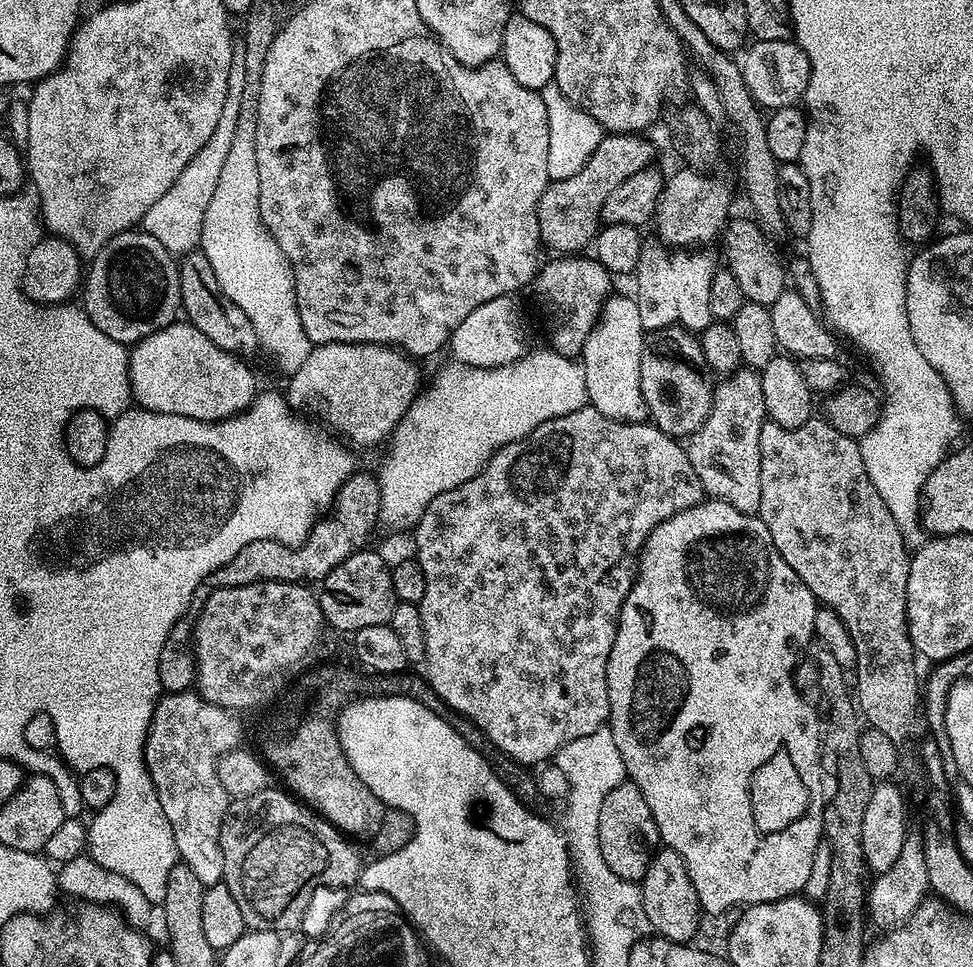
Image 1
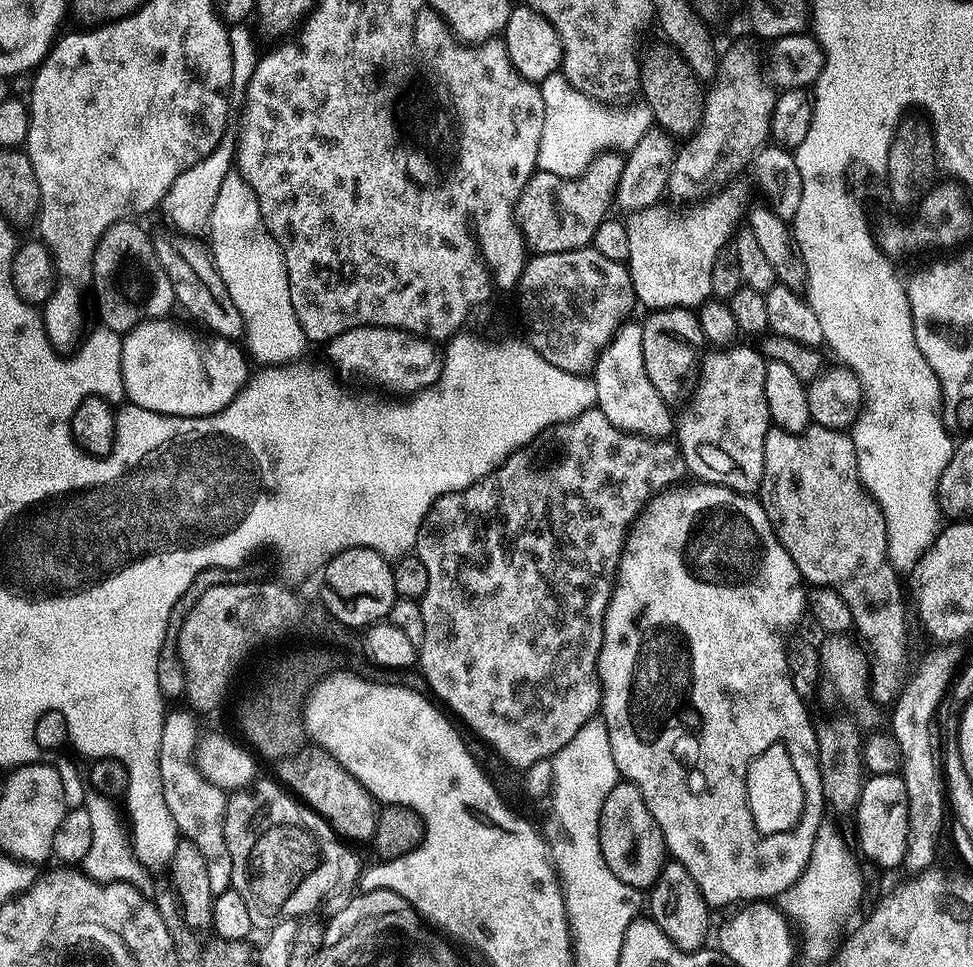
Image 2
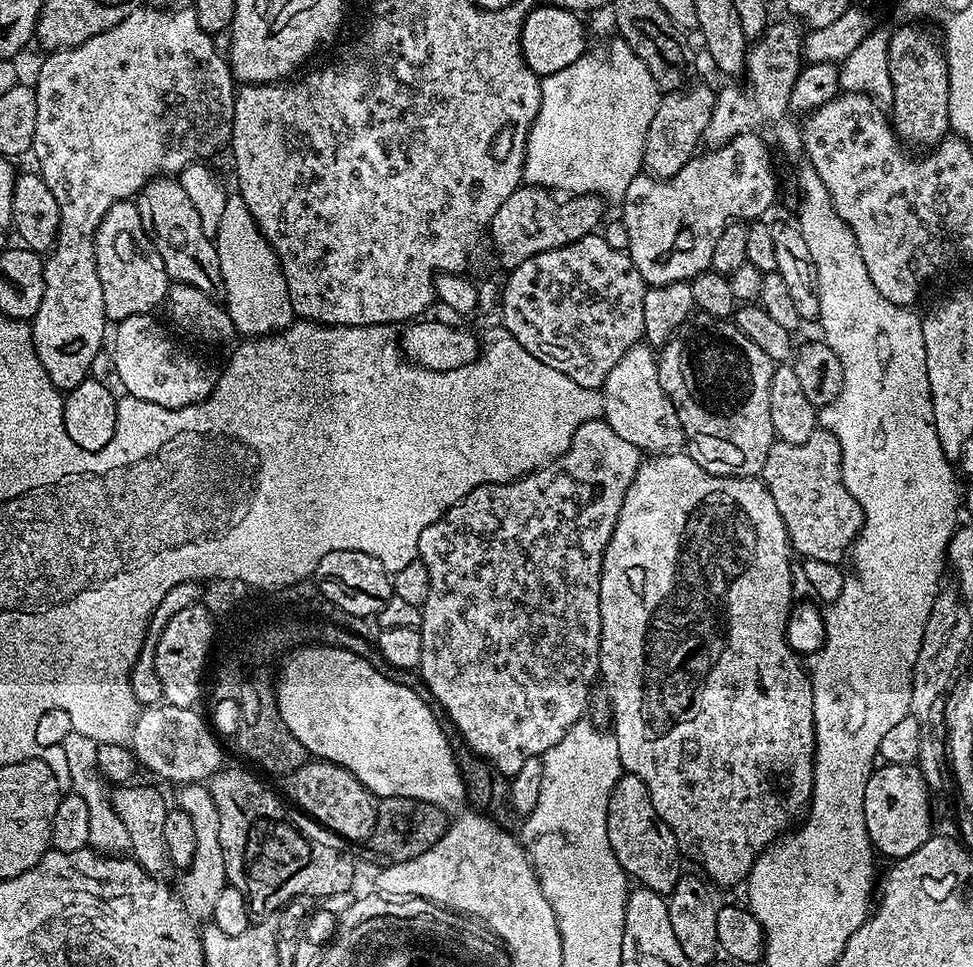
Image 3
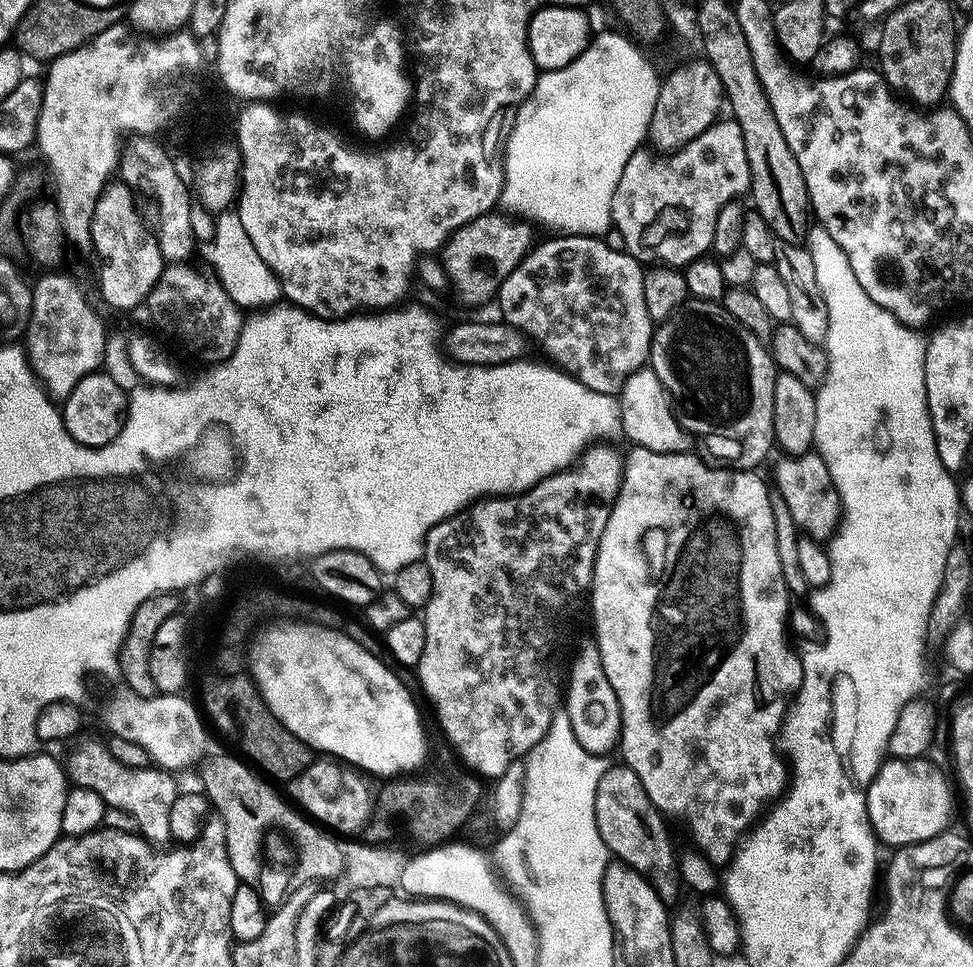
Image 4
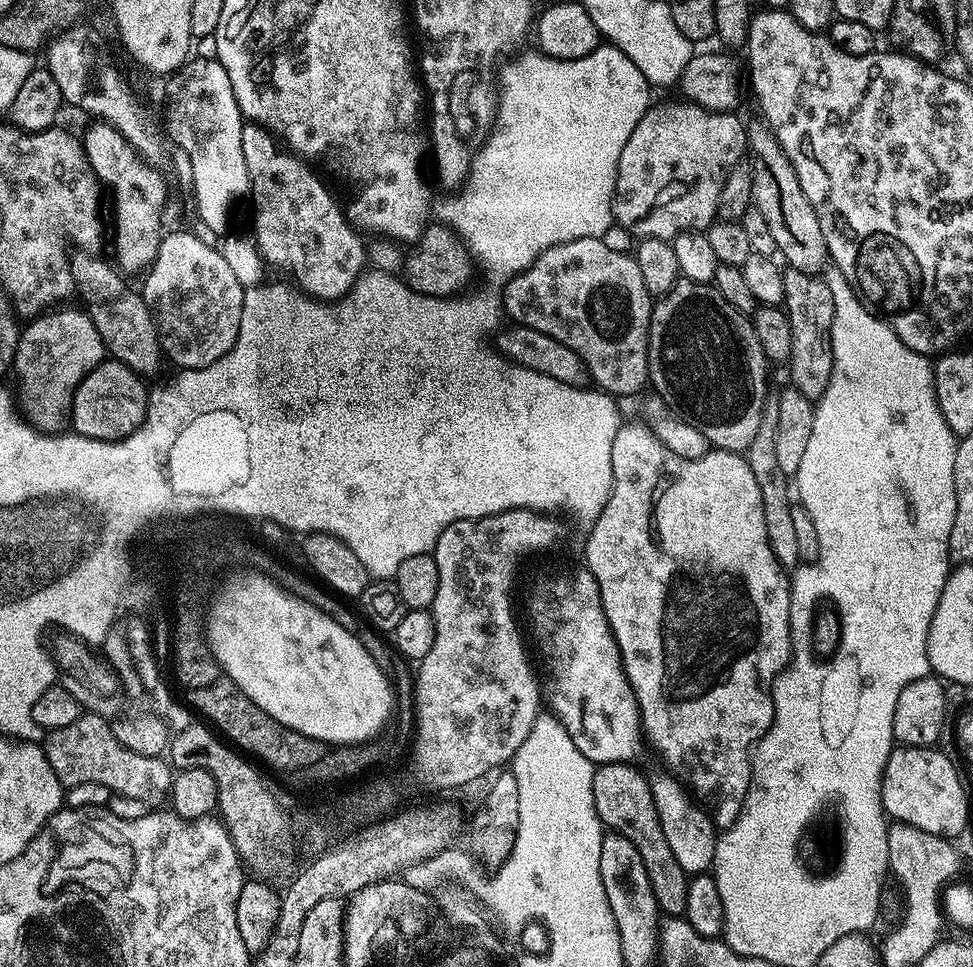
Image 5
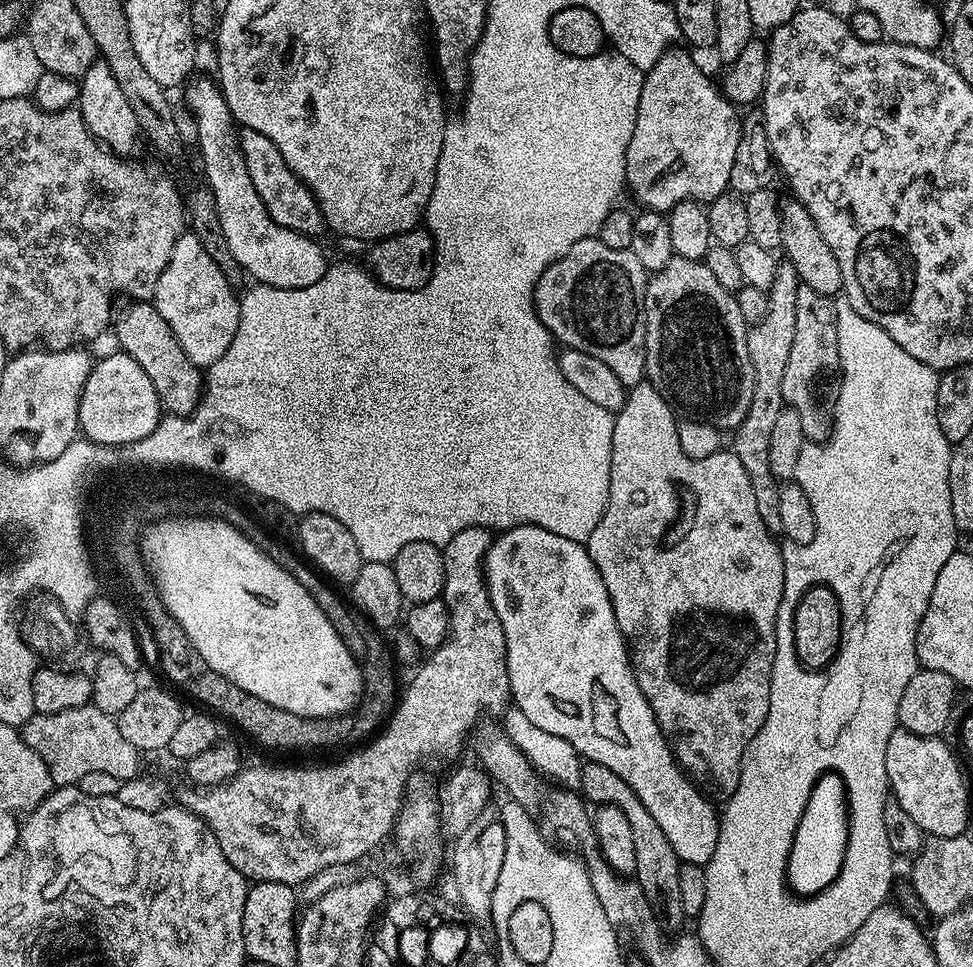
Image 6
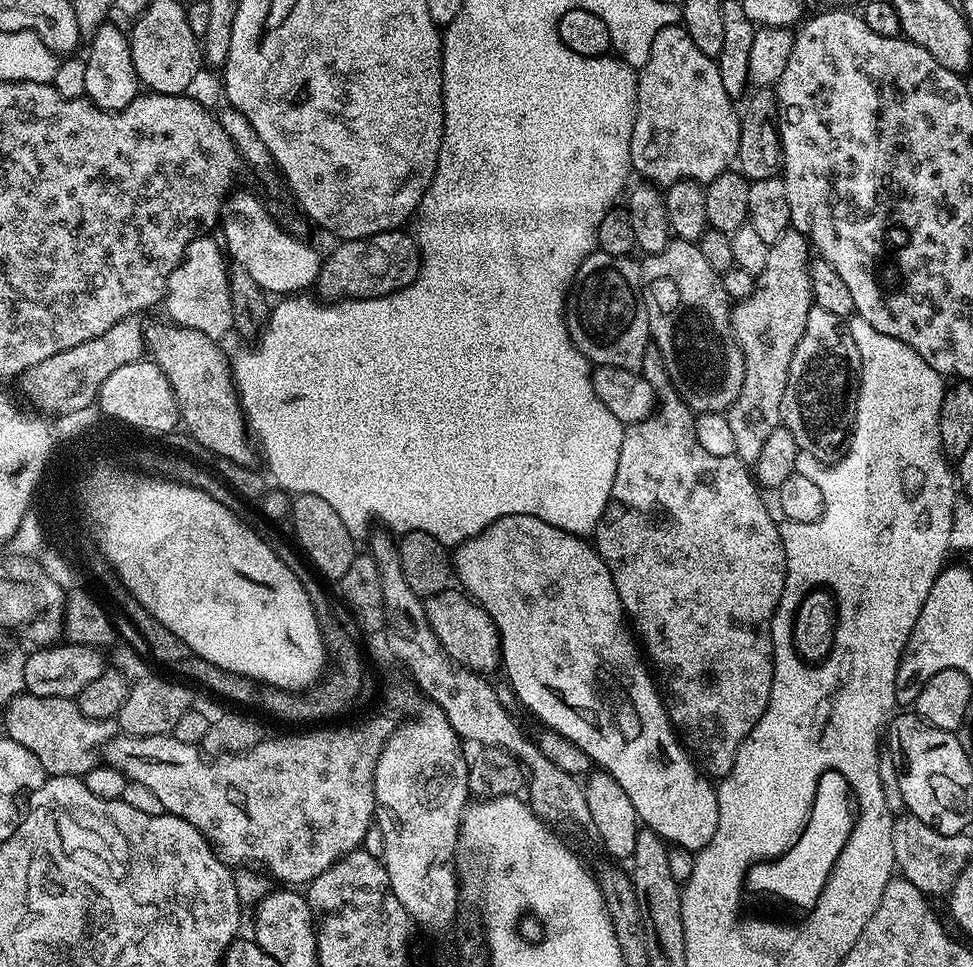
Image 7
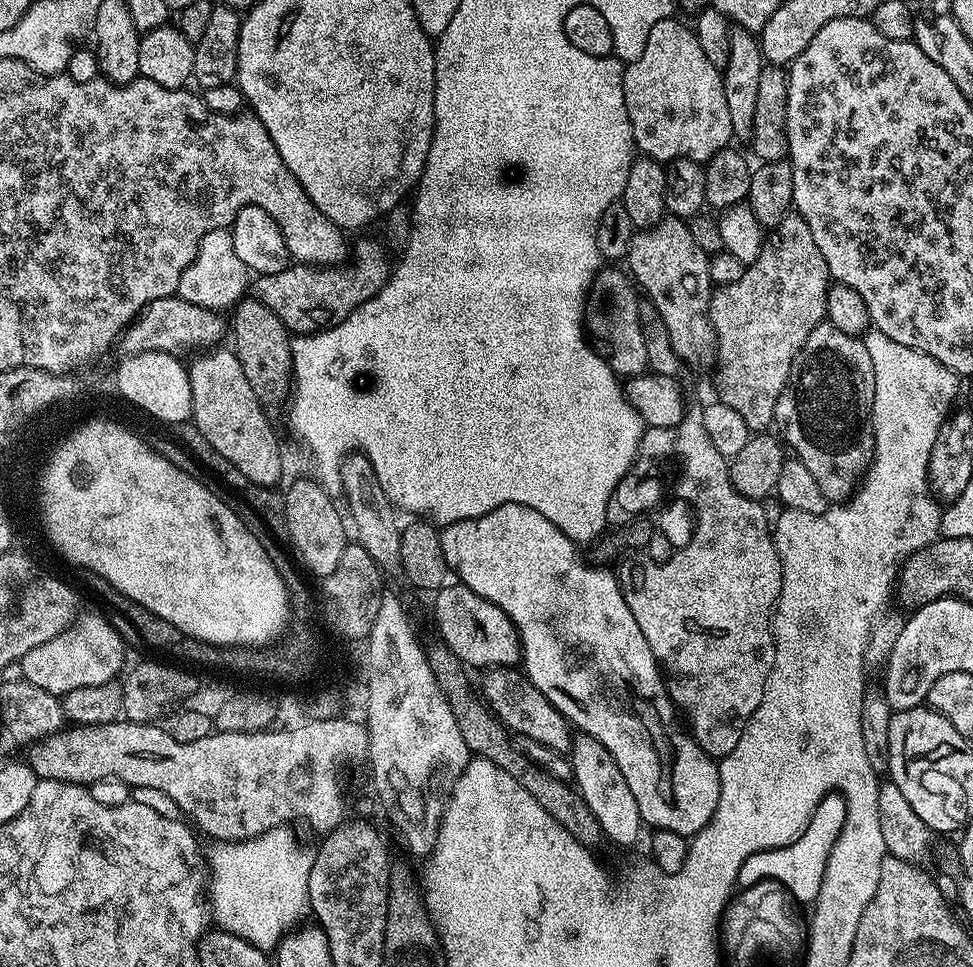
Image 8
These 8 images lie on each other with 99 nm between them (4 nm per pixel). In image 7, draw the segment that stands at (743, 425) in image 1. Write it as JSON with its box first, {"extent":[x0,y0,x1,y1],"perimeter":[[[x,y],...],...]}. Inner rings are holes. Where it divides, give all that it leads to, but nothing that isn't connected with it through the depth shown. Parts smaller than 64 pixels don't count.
{"extent":[640,239,744,413],"perimeter":[[[673,239],[662,251],[645,255],[643,259],[640,264],[640,278],[644,286],[644,305],[648,311],[648,335],[651,343],[660,352],[664,369],[668,372],[668,377],[674,386],[674,390],[678,390],[678,394],[686,402],[686,406],[692,409],[693,413],[727,413],[728,407],[736,401],[738,394],[742,390],[742,382],[744,381],[744,359],[742,358],[742,350],[736,341],[736,335],[732,332],[733,305],[730,303],[726,290],[723,289],[721,273],[716,272],[714,266],[710,266],[710,262],[706,262],[702,258],[702,250],[700,249],[699,243],[691,240]]]}

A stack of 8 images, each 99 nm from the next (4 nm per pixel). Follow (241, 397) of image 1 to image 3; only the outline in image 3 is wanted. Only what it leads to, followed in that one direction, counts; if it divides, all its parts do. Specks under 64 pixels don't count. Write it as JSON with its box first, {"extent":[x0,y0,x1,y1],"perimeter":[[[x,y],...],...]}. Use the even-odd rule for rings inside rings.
{"extent":[111,314,217,408],"perimeter":[[[134,314],[130,318],[119,321],[115,325],[116,337],[111,337],[112,364],[116,367],[116,376],[120,379],[123,391],[134,398],[142,398],[142,402],[154,402],[154,406],[167,408],[185,408],[191,404],[200,404],[216,388],[217,377],[208,373],[208,368],[196,356],[183,352],[176,345],[176,340],[155,320],[152,314]]]}

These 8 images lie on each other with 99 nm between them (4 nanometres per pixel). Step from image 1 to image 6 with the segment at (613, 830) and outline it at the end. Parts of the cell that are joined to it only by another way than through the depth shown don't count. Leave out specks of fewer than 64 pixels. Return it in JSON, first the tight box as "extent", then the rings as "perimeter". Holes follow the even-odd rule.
{"extent":[578,760,685,929],"perimeter":[[[589,760],[579,765],[578,771],[580,771],[578,788],[585,801],[596,806],[615,804],[622,810],[622,814],[626,814],[630,822],[630,831],[634,833],[634,855],[636,857],[634,879],[642,886],[642,894],[646,894],[646,902],[652,913],[665,929],[676,928],[680,923],[685,923],[682,901],[678,899],[680,897],[678,870],[682,862],[678,854],[674,854],[674,846],[670,846],[666,833],[658,827],[658,822],[650,815],[650,810],[642,806],[638,794],[634,794],[634,790],[630,790],[630,786],[626,786],[626,782],[622,782],[622,778],[618,778],[618,774],[610,770],[610,766],[602,766],[598,762]]]}

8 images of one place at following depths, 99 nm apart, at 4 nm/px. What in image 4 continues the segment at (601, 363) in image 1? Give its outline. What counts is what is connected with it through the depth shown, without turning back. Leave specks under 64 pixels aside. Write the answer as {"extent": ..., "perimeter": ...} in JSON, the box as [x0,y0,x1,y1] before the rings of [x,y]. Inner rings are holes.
{"extent":[618,366,694,454],"perimeter":[[[645,366],[630,374],[630,378],[626,378],[626,382],[620,387],[618,399],[622,436],[625,441],[632,440],[628,442],[662,454],[693,451],[694,437],[680,425],[680,416],[674,411],[673,399],[662,386],[658,374],[652,372],[651,367]]]}

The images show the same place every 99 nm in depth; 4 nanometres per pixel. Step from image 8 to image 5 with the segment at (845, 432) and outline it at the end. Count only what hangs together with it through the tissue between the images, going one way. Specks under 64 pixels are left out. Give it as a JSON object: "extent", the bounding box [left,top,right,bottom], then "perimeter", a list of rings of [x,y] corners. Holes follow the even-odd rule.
{"extent":[783,268,834,402],"perimeter":[[[784,268],[786,294],[783,309],[788,313],[792,335],[792,356],[786,368],[792,371],[791,387],[806,394],[814,402],[826,390],[832,373],[832,323],[834,322],[834,298],[830,298],[827,279],[798,268]]]}

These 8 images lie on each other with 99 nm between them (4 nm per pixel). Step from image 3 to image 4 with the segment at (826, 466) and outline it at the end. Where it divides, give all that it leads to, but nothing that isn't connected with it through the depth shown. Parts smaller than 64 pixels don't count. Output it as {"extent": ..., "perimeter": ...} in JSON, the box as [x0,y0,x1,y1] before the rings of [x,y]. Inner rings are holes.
{"extent":[775,451,840,541],"perimeter":[[[815,451],[805,456],[784,456],[776,464],[775,491],[790,506],[790,514],[794,518],[797,529],[813,540],[827,541],[836,529],[840,520],[840,495],[832,485],[830,474],[826,470],[826,462],[816,455]]]}

